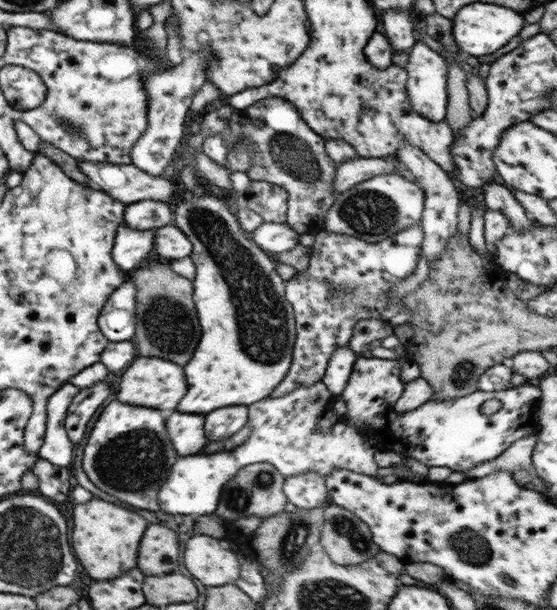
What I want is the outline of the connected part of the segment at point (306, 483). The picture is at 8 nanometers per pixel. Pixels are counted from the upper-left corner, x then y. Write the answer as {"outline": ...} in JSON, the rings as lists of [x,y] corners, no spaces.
{"outline":[[[301,472],[285,478],[283,491],[297,508],[310,510],[329,503],[325,477],[315,472]]]}

